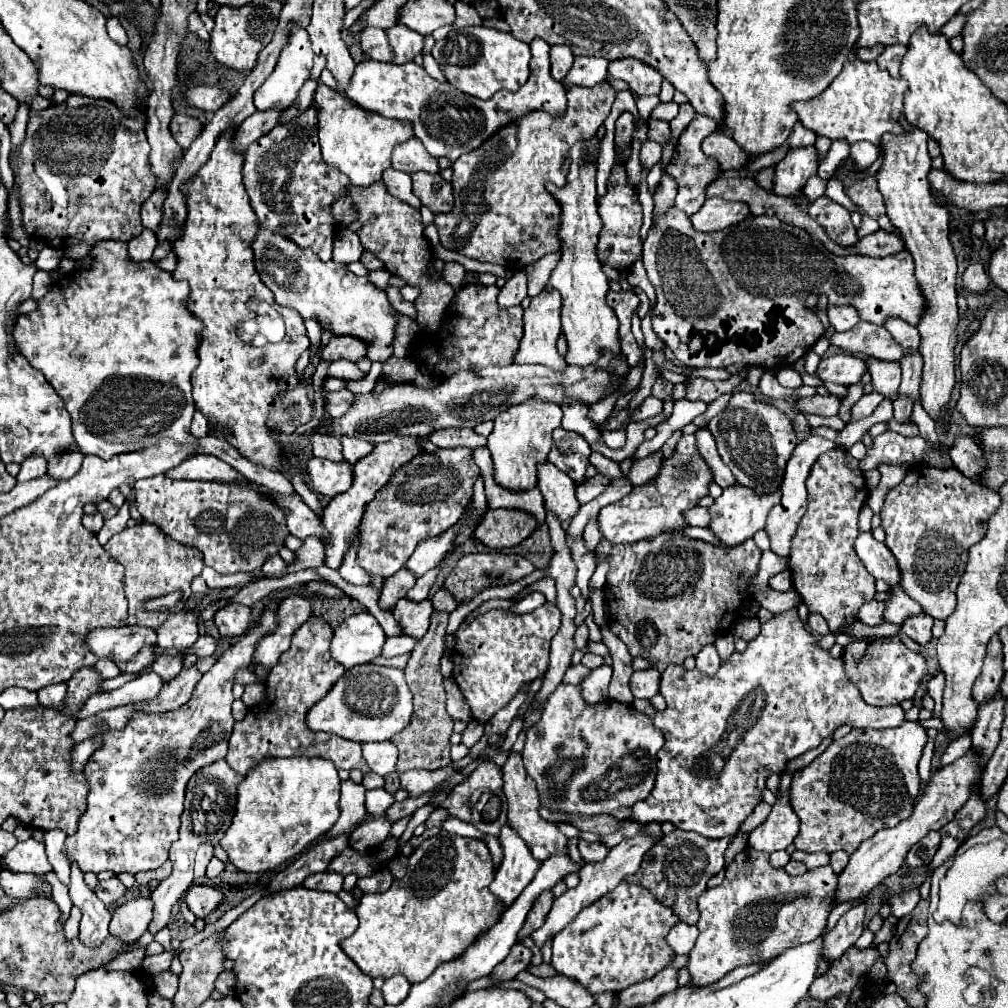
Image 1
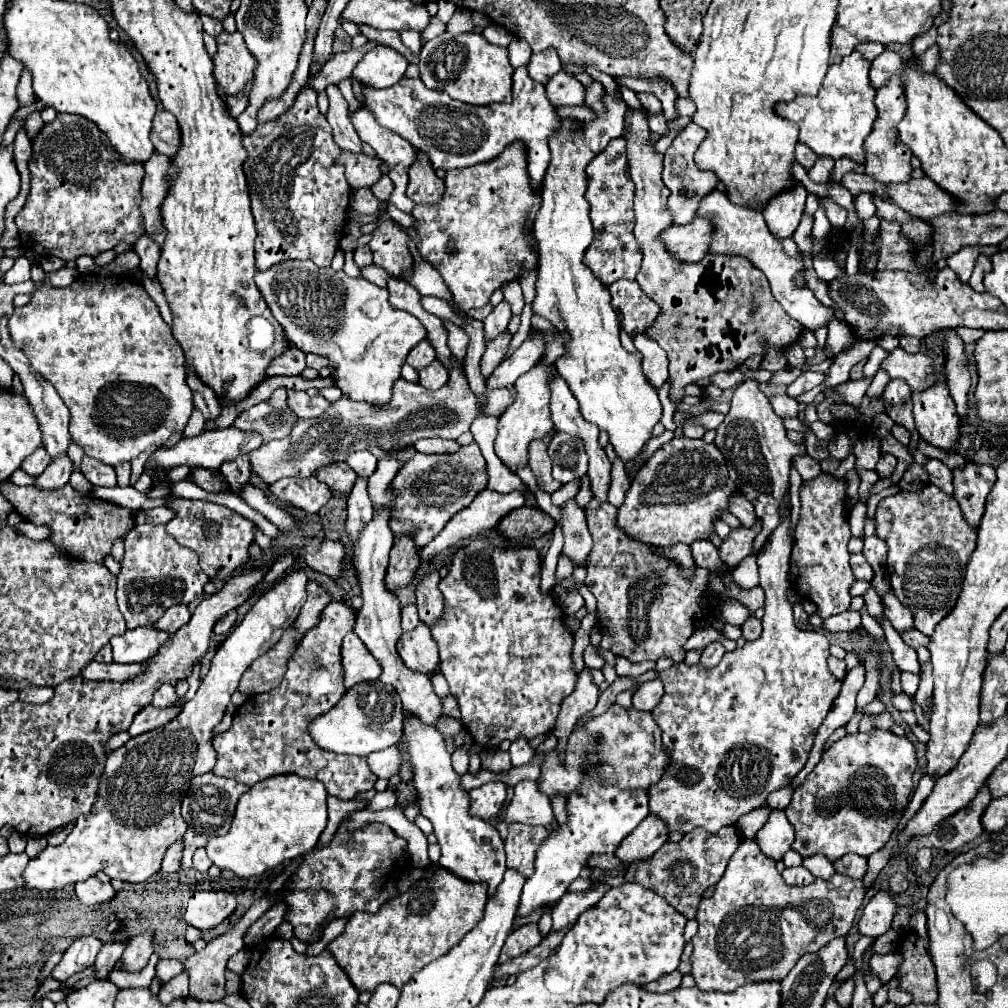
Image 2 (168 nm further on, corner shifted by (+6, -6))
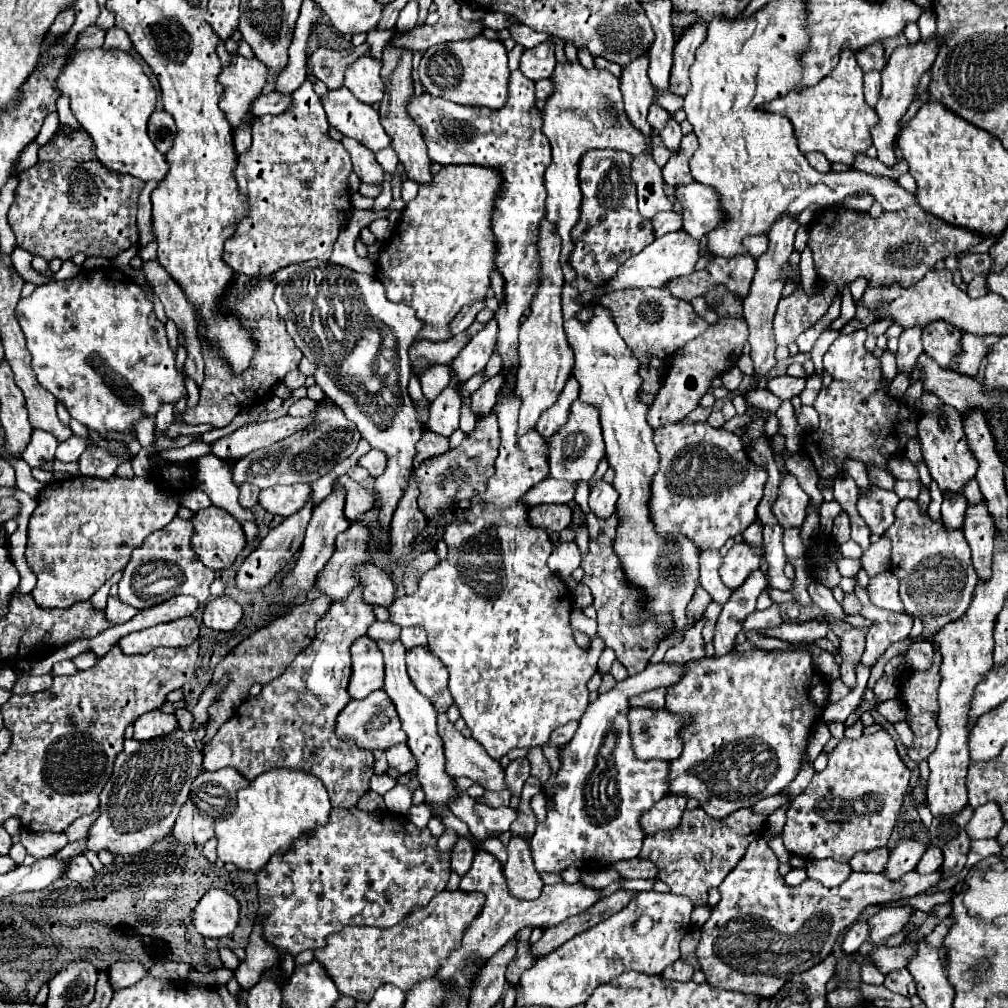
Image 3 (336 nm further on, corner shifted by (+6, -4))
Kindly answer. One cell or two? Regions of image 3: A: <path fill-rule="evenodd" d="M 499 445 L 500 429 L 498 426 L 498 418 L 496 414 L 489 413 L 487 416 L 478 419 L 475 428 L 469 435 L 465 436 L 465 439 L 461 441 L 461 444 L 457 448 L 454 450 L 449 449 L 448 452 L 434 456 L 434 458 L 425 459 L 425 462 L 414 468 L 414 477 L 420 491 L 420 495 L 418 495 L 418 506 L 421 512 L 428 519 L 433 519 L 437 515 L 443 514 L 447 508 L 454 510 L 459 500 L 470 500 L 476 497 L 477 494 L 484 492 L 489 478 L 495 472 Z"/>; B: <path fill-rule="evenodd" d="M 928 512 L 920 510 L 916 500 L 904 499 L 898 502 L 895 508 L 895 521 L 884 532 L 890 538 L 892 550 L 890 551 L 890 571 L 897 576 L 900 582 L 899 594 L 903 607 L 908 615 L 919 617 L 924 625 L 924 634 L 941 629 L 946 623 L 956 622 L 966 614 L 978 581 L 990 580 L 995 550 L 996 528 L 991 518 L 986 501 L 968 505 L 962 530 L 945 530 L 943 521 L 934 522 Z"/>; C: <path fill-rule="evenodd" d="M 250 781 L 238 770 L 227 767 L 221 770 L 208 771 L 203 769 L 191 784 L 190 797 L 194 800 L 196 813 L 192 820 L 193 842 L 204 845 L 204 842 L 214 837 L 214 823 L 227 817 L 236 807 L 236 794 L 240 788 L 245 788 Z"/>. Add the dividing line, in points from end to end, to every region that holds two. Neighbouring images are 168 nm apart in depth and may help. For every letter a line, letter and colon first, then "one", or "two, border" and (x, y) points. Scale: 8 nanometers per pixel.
A: one
B: two, border (962, 530), (971, 552), (971, 564), (978, 580)
C: one

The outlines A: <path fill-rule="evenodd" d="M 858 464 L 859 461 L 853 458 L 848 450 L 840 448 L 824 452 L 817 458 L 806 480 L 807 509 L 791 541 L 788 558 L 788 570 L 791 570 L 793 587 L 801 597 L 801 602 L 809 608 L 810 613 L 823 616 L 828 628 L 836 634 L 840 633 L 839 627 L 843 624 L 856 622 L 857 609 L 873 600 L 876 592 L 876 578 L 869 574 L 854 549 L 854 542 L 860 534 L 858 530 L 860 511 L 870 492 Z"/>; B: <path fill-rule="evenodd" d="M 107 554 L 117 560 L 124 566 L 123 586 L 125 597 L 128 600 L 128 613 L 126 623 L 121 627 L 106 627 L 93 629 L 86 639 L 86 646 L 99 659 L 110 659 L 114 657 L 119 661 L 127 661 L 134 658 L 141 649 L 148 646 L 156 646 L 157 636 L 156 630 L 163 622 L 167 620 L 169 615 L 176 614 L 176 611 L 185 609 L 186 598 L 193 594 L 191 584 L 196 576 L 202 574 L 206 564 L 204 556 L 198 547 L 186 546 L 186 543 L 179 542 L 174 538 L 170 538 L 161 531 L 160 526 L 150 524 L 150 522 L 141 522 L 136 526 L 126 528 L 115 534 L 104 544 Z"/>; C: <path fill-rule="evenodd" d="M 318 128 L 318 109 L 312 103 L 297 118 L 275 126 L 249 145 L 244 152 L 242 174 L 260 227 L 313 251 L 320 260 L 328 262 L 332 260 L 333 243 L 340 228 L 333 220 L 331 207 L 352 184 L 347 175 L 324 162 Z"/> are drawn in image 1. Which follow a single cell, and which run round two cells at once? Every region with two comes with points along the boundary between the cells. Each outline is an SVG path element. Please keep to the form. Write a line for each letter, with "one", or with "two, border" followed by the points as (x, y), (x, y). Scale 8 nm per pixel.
A: one
B: two, border (125, 624), (144, 625), (155, 630)
C: one

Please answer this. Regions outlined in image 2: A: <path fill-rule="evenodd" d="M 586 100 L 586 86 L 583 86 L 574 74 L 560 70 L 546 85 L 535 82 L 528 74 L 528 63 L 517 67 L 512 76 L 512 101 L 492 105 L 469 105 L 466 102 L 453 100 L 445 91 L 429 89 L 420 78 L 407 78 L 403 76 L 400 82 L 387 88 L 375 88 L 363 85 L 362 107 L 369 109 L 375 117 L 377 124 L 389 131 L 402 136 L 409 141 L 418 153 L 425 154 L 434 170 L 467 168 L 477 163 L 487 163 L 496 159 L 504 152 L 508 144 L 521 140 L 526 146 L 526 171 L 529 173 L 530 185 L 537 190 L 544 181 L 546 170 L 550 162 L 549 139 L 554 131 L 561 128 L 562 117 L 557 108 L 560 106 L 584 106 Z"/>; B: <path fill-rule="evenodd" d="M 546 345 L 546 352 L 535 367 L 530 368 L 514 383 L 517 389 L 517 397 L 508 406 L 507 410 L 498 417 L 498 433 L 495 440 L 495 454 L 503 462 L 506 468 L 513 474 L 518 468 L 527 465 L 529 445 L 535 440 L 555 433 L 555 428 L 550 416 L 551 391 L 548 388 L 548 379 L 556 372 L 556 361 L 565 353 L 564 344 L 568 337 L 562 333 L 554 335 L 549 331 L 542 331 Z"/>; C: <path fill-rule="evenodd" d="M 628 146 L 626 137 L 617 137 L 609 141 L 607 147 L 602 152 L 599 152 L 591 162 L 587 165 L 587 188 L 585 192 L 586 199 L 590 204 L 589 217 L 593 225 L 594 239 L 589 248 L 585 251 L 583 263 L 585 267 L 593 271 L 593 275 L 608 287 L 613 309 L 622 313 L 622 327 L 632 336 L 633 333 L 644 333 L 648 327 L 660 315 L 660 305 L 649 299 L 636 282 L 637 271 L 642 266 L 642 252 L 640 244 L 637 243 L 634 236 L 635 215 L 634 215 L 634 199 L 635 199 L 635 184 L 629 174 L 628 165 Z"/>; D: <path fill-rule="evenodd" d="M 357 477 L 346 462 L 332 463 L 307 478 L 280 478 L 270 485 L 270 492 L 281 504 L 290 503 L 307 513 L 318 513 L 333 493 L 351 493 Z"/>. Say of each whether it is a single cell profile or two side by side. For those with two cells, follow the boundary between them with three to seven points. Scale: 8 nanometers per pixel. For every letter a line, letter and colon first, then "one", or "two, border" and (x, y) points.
A: two, border (545, 85), (545, 94), (556, 108)
B: one
C: two, border (635, 281), (621, 278), (607, 286)
D: two, border (313, 475), (323, 482), (332, 493)

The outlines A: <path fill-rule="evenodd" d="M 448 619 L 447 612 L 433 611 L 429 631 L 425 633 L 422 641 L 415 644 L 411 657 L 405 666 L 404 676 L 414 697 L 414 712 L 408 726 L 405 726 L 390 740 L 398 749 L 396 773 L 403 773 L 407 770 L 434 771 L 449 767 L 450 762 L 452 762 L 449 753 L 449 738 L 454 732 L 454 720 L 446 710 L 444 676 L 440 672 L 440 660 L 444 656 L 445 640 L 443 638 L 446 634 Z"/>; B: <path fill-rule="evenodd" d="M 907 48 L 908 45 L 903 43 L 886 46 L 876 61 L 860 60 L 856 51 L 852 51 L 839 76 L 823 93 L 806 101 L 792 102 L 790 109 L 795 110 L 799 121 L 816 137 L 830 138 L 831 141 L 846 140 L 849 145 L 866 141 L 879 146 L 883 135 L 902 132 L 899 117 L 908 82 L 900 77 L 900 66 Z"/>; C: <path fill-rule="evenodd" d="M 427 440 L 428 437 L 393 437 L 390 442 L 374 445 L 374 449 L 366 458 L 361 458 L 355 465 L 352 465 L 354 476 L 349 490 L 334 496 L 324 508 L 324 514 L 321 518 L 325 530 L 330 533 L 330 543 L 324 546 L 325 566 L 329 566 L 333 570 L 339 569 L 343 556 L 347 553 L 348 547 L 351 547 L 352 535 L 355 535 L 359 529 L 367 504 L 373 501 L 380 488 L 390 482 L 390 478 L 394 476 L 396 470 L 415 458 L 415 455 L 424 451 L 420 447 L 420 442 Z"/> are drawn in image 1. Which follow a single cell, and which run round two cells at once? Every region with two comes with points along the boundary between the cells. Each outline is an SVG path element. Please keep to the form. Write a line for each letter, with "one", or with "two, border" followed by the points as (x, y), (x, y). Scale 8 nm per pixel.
A: one
B: two, border (876, 60), (893, 77), (899, 77)
C: one

